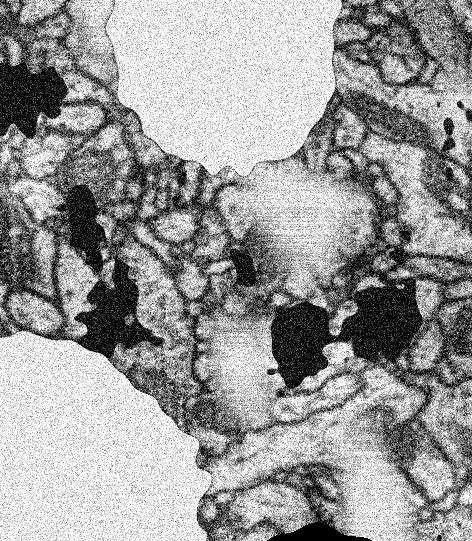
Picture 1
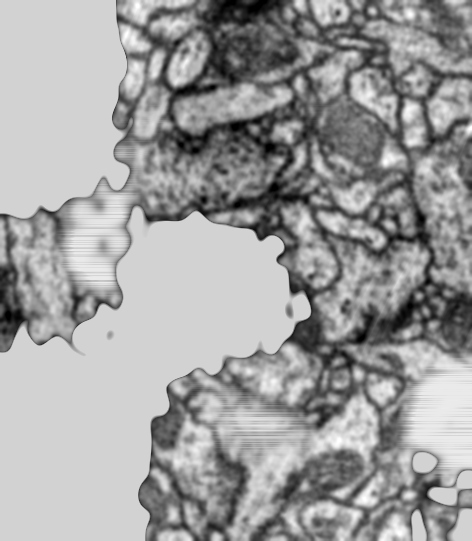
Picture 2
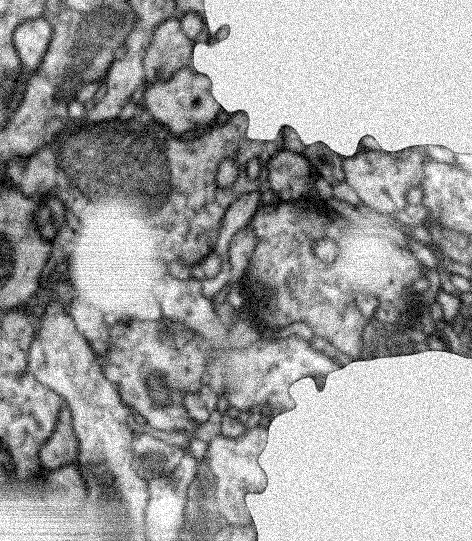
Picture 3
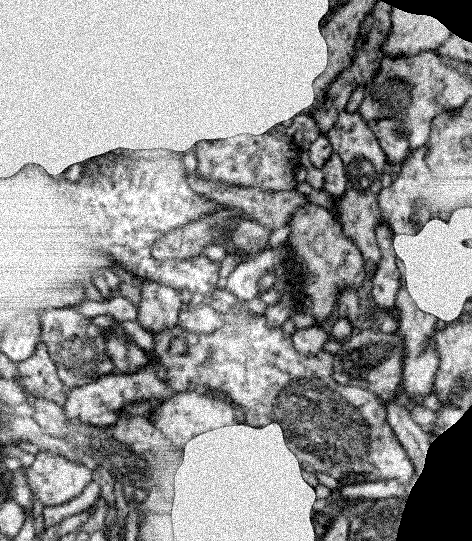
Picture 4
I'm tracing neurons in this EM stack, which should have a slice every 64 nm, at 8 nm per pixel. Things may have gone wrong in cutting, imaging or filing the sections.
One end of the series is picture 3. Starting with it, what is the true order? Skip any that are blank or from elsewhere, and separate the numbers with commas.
3, 4, 1, 2

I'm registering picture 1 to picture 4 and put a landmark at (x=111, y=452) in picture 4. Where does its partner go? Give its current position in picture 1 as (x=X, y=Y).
(x=11, y=233)

